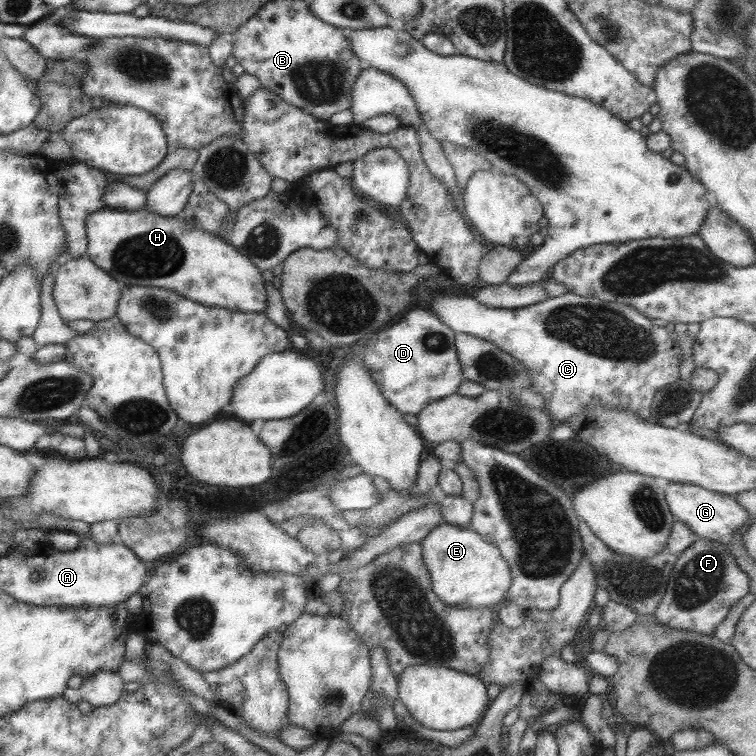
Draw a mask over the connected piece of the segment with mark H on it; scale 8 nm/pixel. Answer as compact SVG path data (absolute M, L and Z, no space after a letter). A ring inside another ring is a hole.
M104 208L102 211L88 216L88 218L86 218L86 226L88 258L90 258L96 266L99 266L102 270L105 270L110 274L110 276L122 286L150 286L164 288L164 290L176 291L178 294L184 295L186 298L189 298L194 302L203 303L206 306L216 306L218 308L226 308L228 310L236 310L244 313L265 313L267 298L262 271L248 257L240 254L240 251L236 250L235 246L224 242L214 234L210 234L205 230L200 230L199 228L186 223L186 221L184 221L184 216L182 215L162 217L161 215L150 213L146 208L133 212L115 211Z

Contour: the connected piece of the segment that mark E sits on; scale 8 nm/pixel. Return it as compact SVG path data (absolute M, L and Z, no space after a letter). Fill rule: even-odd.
M441 523L421 543L423 561L434 594L456 608L492 608L505 605L512 573L500 551L472 528Z

